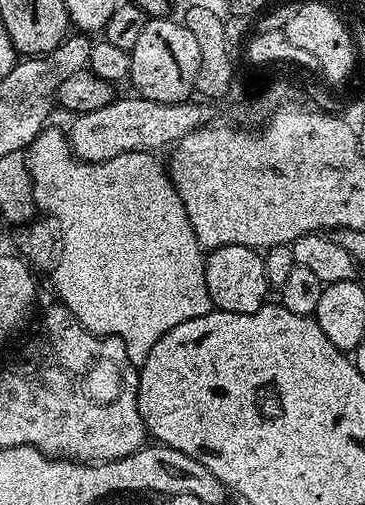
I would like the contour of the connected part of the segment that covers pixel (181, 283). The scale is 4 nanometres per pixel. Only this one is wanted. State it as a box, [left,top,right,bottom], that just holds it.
[27,132,213,365]

